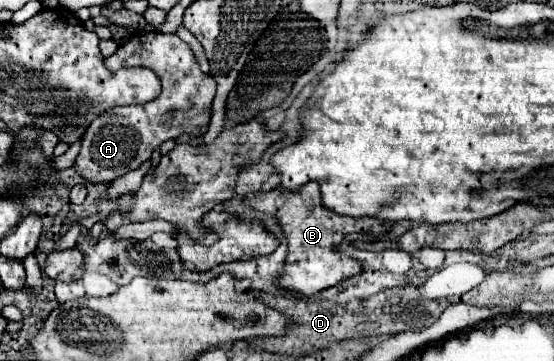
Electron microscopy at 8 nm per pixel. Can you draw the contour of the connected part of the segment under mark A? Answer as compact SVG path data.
M137 33L105 61L111 72L122 67L151 67L151 71L161 79L163 91L149 103L115 107L91 123L75 159L75 169L83 179L91 183L111 183L117 177L139 169L141 163L151 159L151 153L161 143L177 139L183 133L203 135L207 131L211 101L215 97L215 81L199 69L191 47L177 35Z

